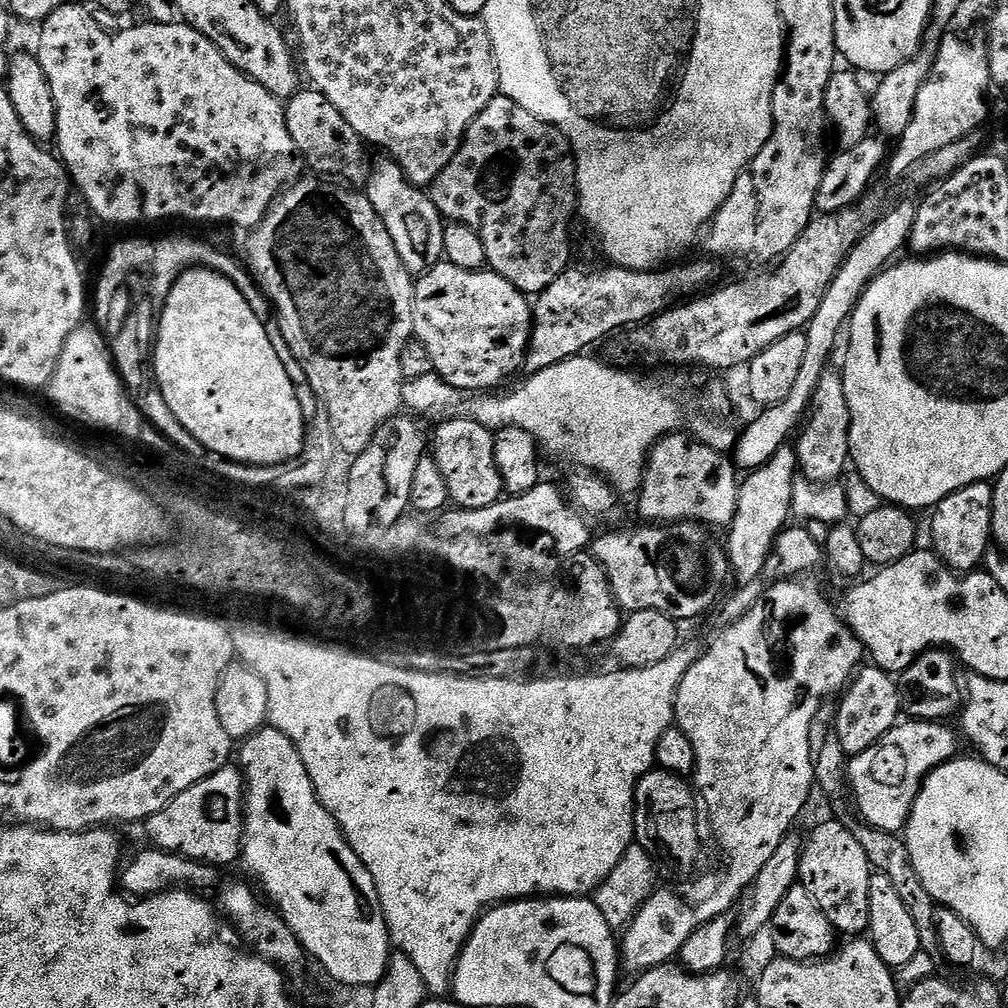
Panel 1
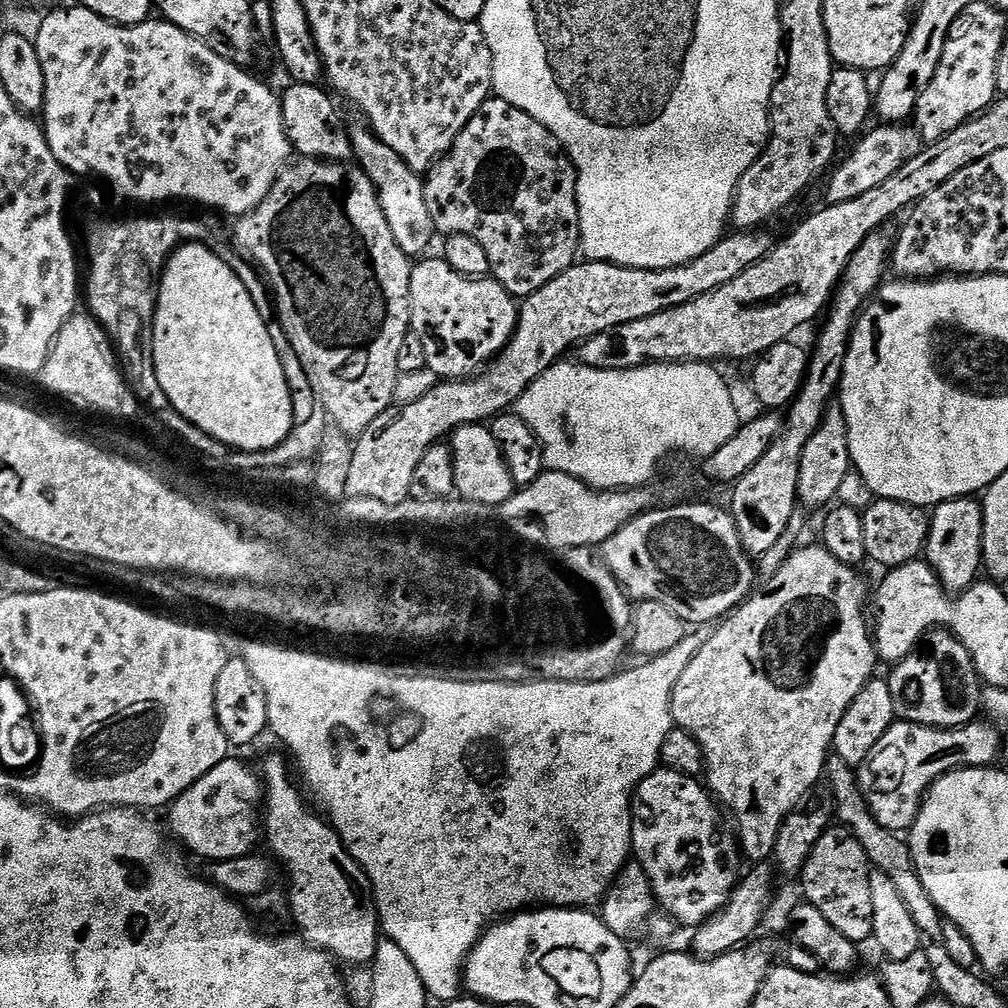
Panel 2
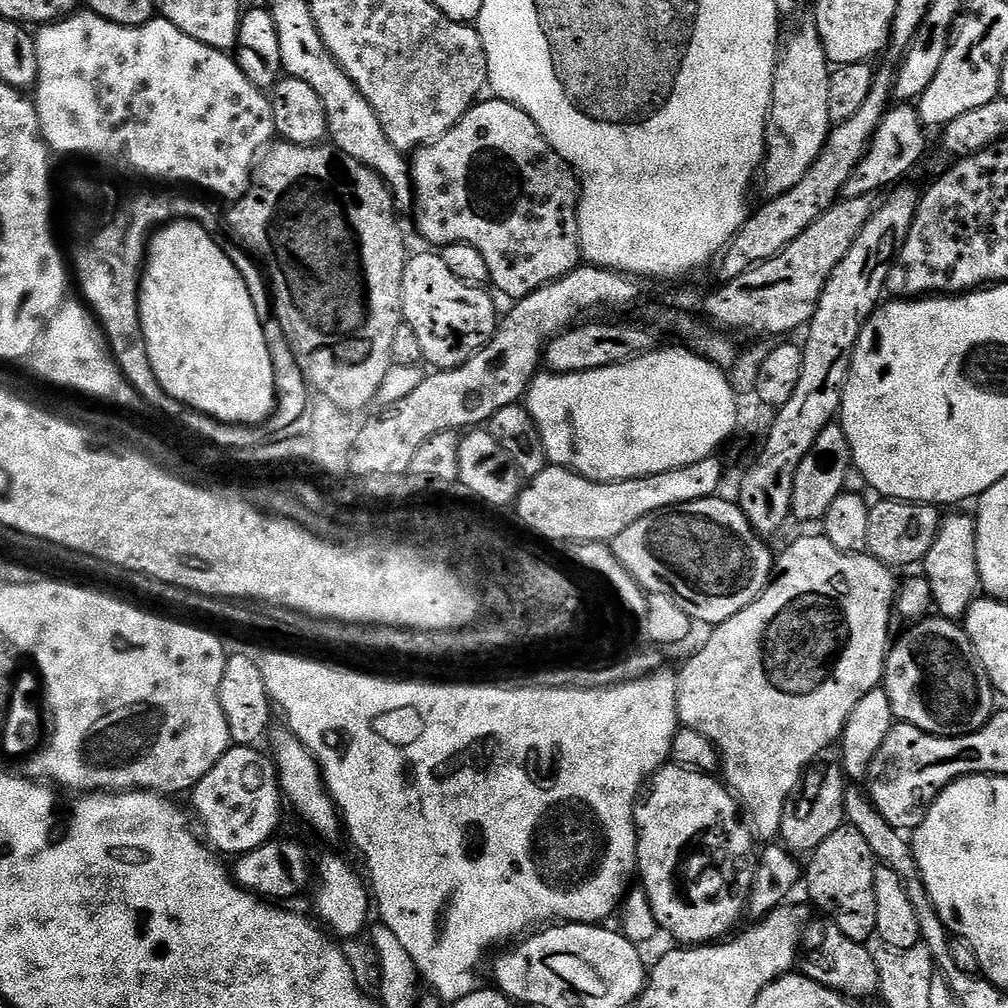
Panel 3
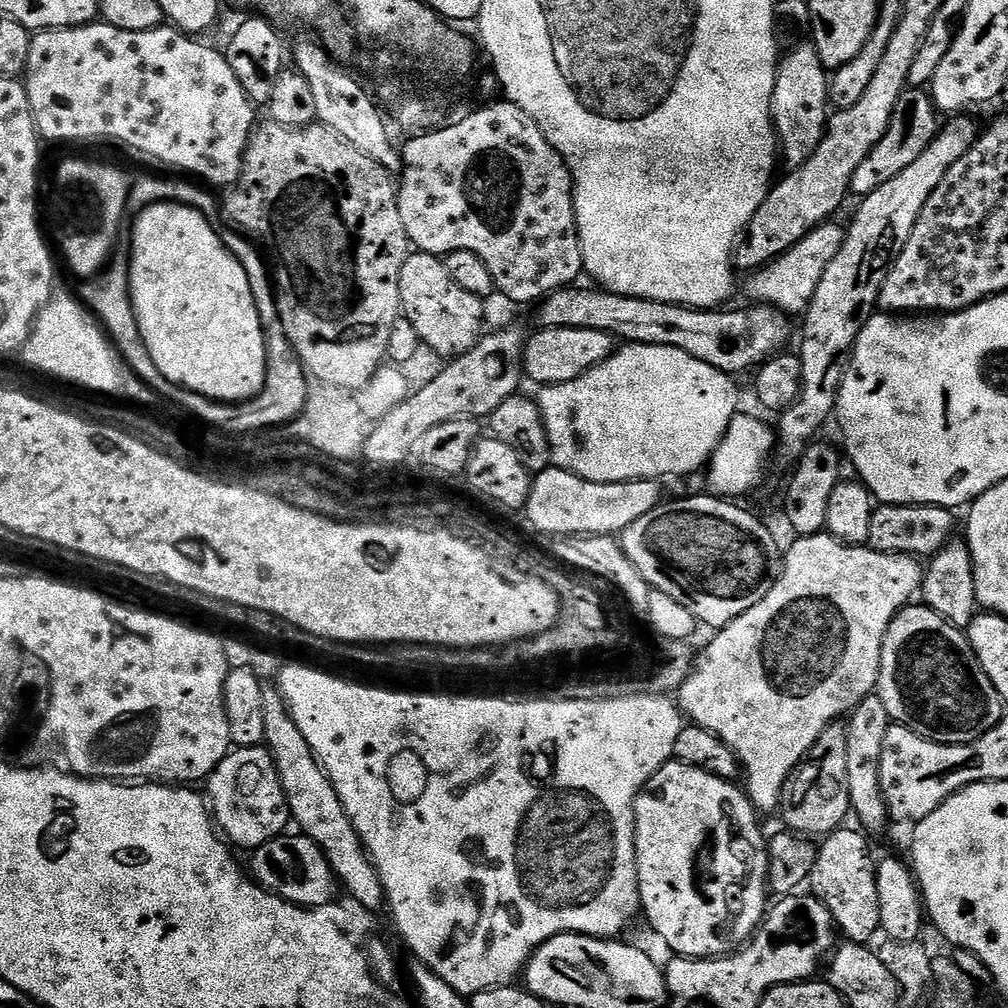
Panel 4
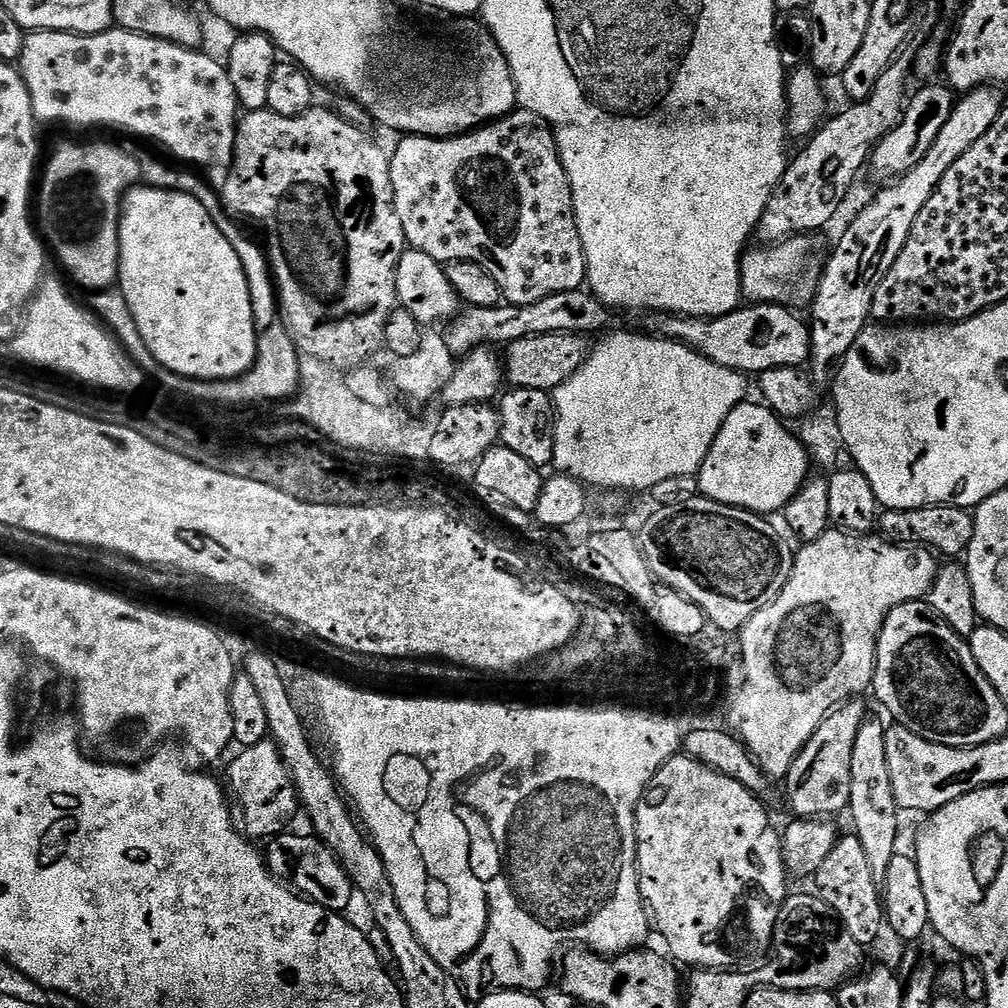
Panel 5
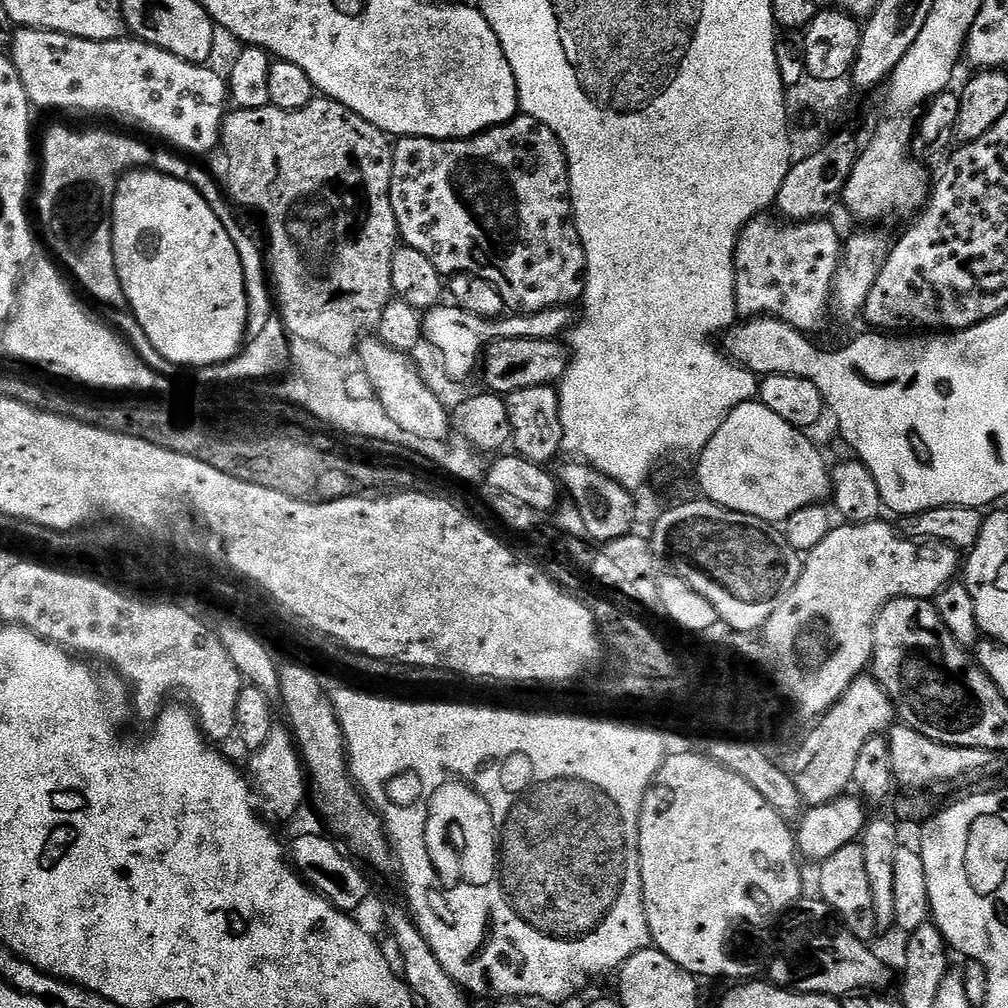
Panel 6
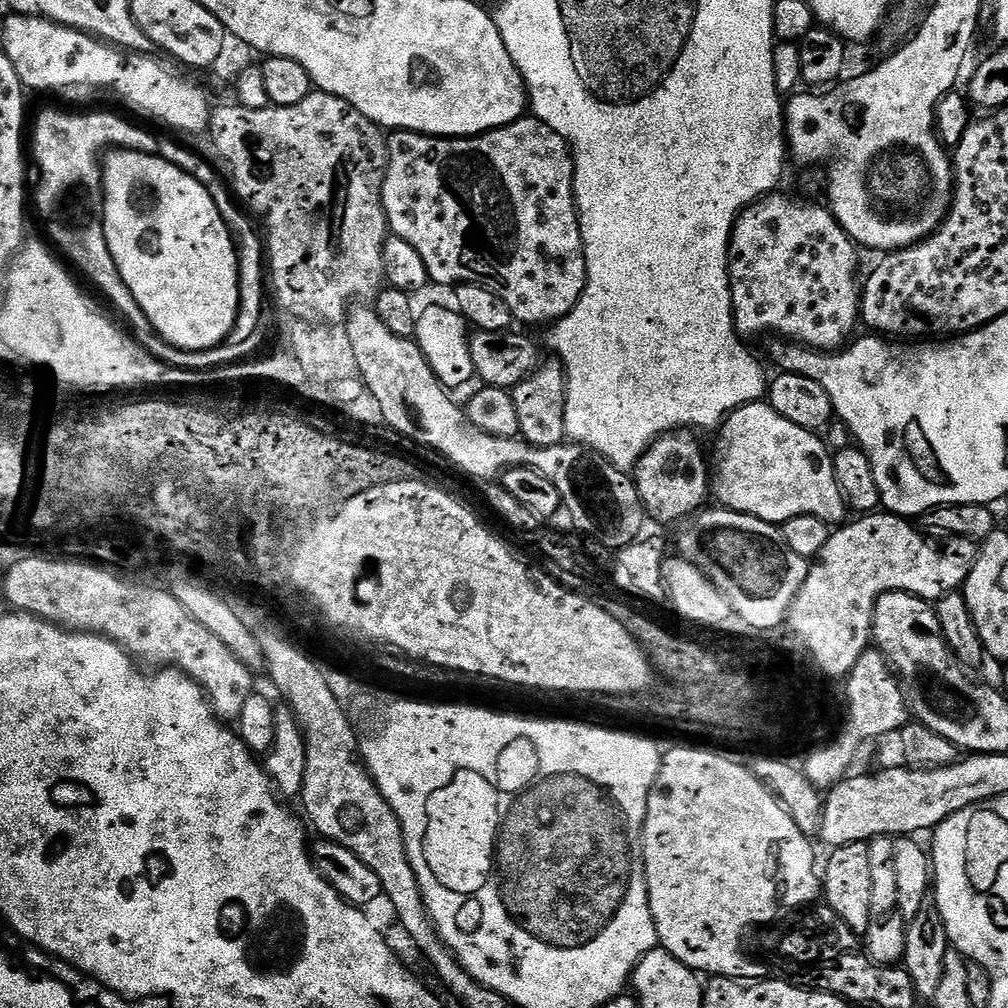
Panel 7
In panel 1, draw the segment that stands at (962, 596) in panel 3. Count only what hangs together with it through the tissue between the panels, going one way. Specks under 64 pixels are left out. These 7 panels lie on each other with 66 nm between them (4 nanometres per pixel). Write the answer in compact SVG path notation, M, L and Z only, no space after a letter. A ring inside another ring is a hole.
M987 480L962 486L954 494L942 498L935 508L931 509L932 544L940 560L957 574L977 571L984 563L985 554L990 551L992 539L992 503L993 485Z

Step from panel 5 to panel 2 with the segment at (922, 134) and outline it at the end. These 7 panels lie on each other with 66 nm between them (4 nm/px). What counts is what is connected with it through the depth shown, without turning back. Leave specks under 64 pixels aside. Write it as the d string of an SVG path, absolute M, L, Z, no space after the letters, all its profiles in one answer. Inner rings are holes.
M884 122L879 126L881 128L869 127L855 141L857 144L853 146L852 153L844 161L841 159L831 169L832 177L829 178L828 189L824 192L825 201L828 204L850 202L850 198L858 198L862 194L874 190L874 186L886 182L886 178L890 178L895 172L902 170L902 166L906 166L906 162L910 162L910 158L914 158L914 154L918 150L918 133L915 127L904 122Z

